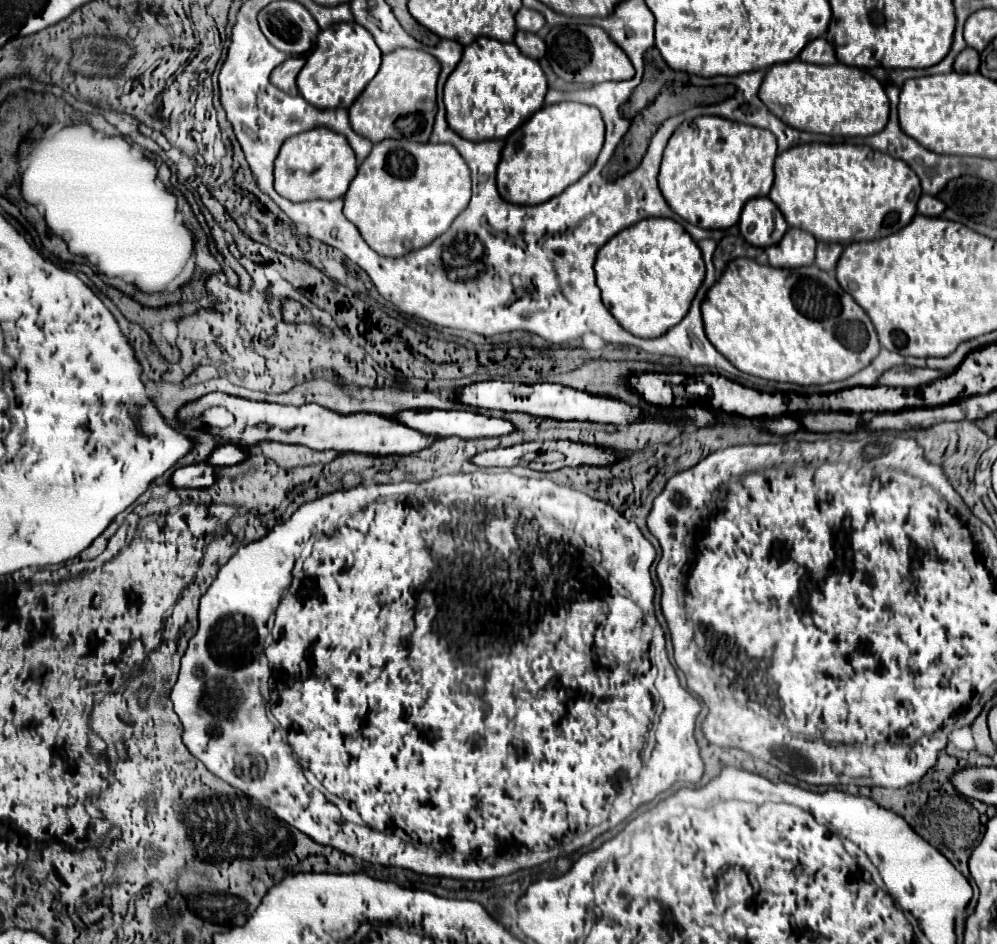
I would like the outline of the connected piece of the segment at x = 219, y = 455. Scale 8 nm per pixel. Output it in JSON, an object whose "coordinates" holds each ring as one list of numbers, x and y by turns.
{"coordinates":[[222,444,212,452,208,462,212,466,232,466,232,464,244,462,248,456,250,452,244,448,236,448,236,444]]}

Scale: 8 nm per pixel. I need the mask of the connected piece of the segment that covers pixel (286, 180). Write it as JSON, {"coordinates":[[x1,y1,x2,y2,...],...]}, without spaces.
{"coordinates":[[320,126,316,130,292,136,282,144,274,166,274,188,290,202,306,202,316,198,334,200,346,194,356,170,358,162,348,140,342,134]]}

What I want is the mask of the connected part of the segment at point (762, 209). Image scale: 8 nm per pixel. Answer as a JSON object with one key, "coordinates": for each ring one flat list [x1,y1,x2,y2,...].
{"coordinates":[[756,198,744,206,740,216,740,234,752,246,768,248,778,244,788,230,788,224,770,198]]}

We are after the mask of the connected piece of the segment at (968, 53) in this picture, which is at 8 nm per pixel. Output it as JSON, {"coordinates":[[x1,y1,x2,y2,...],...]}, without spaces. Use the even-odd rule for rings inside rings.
{"coordinates":[[964,48,954,60,956,72,978,72,978,66,980,66,980,56,974,48]]}

